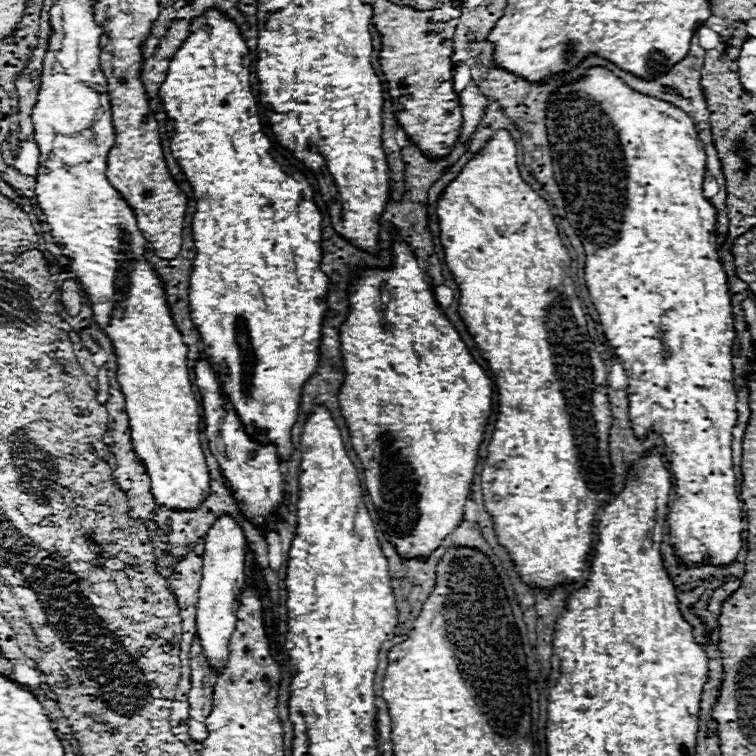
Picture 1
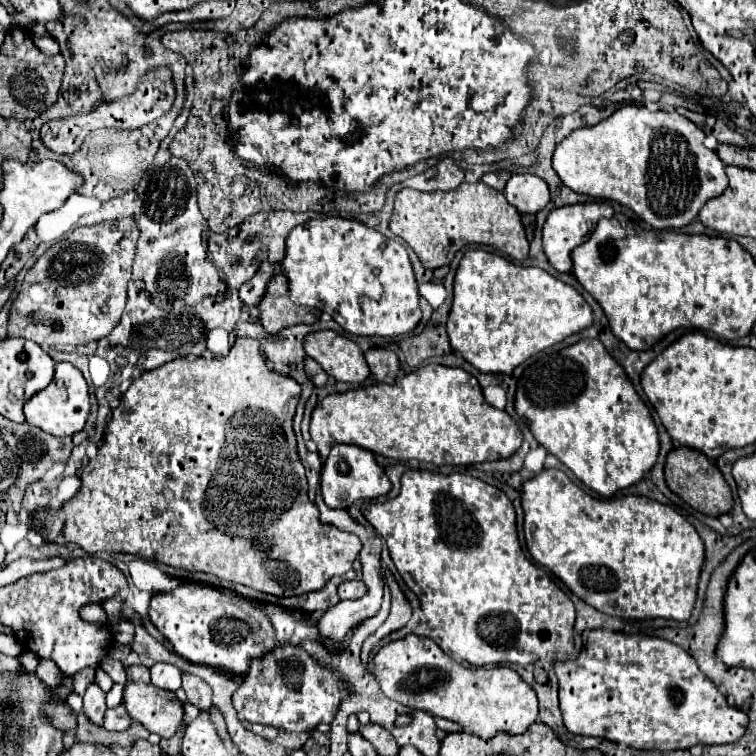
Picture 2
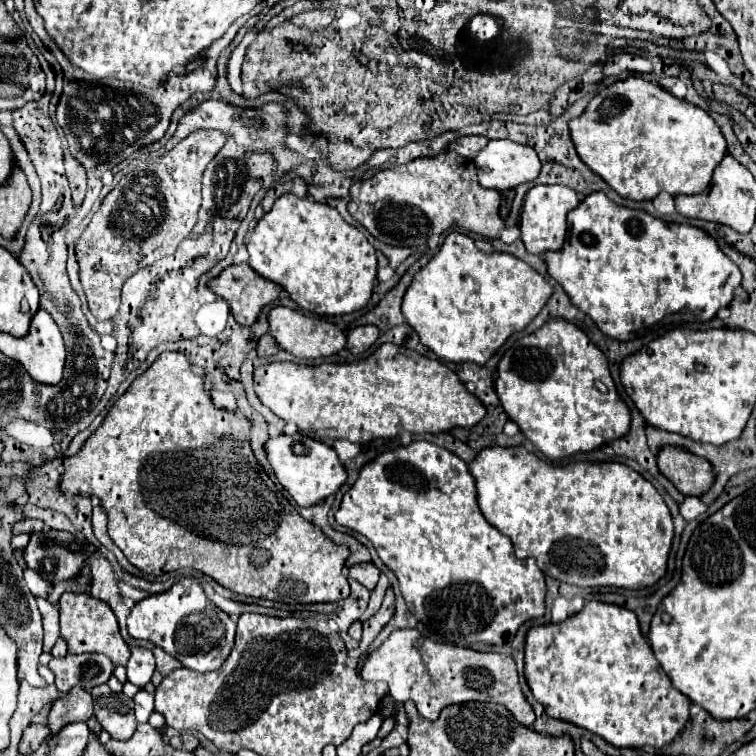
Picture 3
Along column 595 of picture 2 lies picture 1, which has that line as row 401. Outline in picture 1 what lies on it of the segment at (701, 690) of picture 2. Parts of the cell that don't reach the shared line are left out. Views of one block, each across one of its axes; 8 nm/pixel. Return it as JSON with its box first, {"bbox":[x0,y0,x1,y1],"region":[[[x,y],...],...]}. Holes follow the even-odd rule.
{"bbox":[546,66,742,564],"region":[[[594,66],[586,72],[584,78],[576,82],[562,84],[556,94],[548,100],[546,106],[546,132],[550,142],[550,154],[556,160],[554,166],[554,178],[560,186],[560,192],[564,196],[566,208],[570,216],[568,222],[580,236],[584,250],[586,250],[586,286],[592,298],[592,304],[596,306],[600,314],[600,322],[604,328],[604,336],[614,346],[616,356],[622,360],[628,376],[628,400],[630,400],[630,420],[634,426],[634,432],[638,438],[644,438],[646,432],[654,430],[664,440],[664,460],[670,462],[670,472],[676,480],[676,494],[674,494],[674,506],[670,512],[686,512],[686,514],[670,514],[670,538],[676,548],[676,554],[686,562],[708,562],[708,564],[730,564],[736,554],[742,548],[742,508],[736,494],[736,476],[734,476],[734,464],[732,464],[732,428],[736,426],[736,388],[732,384],[732,340],[734,340],[734,318],[732,318],[732,306],[730,306],[730,292],[726,282],[726,272],[718,258],[718,244],[716,244],[716,210],[714,206],[704,198],[702,182],[704,182],[704,168],[706,168],[706,154],[704,144],[698,138],[696,124],[692,118],[682,112],[678,106],[634,92],[630,86],[626,86],[614,72],[602,66]]]}

